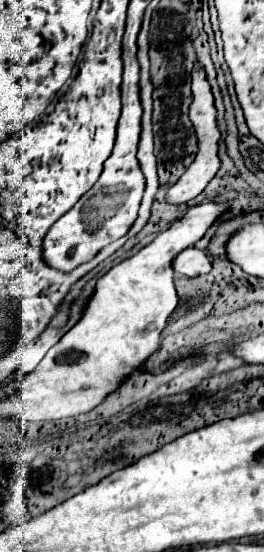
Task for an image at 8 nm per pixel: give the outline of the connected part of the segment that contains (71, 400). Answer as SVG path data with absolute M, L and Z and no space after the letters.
M202 203L196 207L190 207L188 213L174 221L166 231L162 231L150 245L146 245L142 251L132 255L130 259L118 263L112 267L104 277L96 283L96 293L92 295L82 319L78 325L74 325L62 339L46 353L42 363L36 367L34 373L24 375L20 383L20 401L22 401L22 417L20 421L56 421L56 419L68 419L78 417L84 413L90 413L98 405L106 401L108 395L120 389L120 385L140 367L146 365L146 361L162 349L162 329L166 327L168 317L174 313L178 305L178 295L174 289L174 269L172 261L176 253L182 253L188 247L194 247L196 241L200 241L206 231L222 219L224 213L230 211L230 203Z

